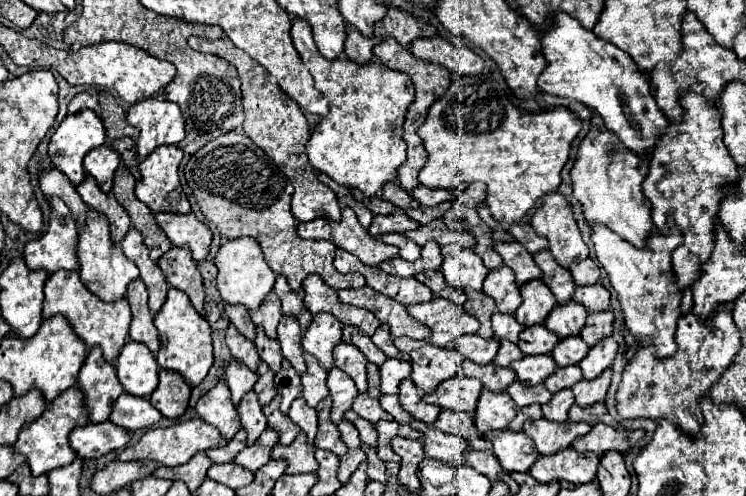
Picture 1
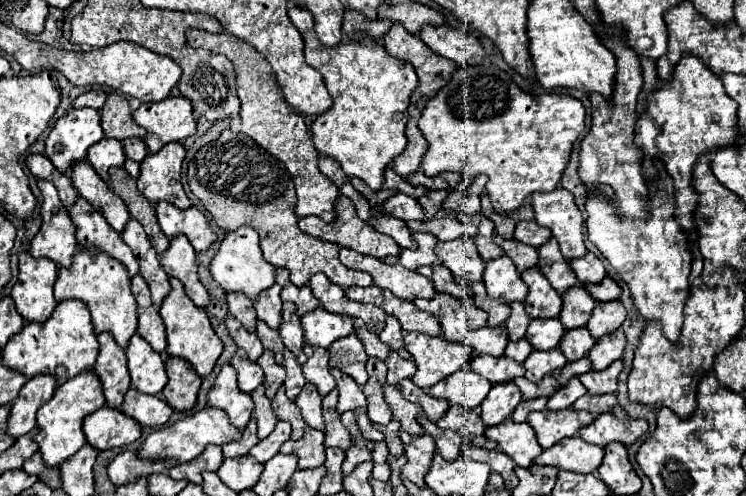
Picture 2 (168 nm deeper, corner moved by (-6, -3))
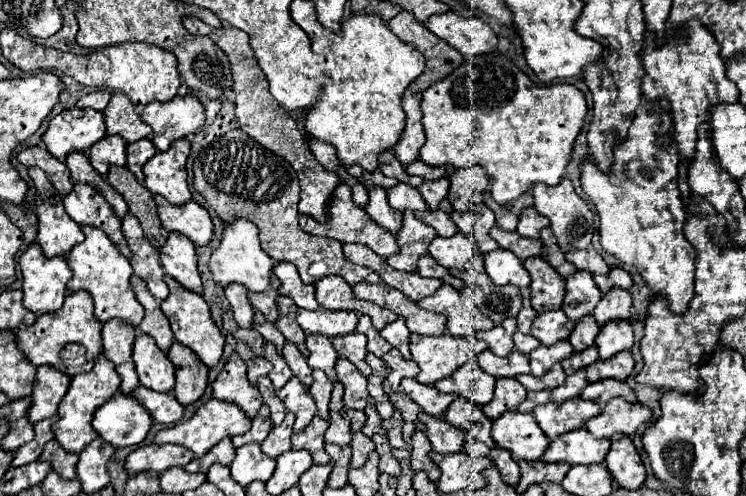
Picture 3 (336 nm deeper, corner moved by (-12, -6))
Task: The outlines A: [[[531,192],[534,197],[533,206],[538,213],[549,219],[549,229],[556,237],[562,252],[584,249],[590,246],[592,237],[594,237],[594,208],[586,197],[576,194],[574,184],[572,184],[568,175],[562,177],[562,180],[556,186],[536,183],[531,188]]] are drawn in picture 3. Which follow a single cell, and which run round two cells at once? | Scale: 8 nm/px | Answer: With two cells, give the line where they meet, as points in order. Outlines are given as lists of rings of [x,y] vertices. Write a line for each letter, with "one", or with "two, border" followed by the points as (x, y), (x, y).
A: one

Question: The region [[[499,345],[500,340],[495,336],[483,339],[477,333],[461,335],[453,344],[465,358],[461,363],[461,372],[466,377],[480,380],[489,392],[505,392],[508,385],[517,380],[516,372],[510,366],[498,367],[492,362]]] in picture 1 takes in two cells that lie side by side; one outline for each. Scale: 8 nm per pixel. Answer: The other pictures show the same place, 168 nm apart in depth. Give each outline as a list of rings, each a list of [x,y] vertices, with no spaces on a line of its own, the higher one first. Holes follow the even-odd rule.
[[[477,333],[461,335],[454,340],[454,348],[458,349],[465,359],[470,359],[480,366],[493,363],[497,355],[500,340],[495,336],[483,339]]]
[[[464,359],[461,363],[461,372],[464,376],[480,380],[483,388],[489,392],[505,392],[508,385],[516,378],[516,372],[509,367],[498,367],[494,362],[486,366],[480,366],[470,359]]]

